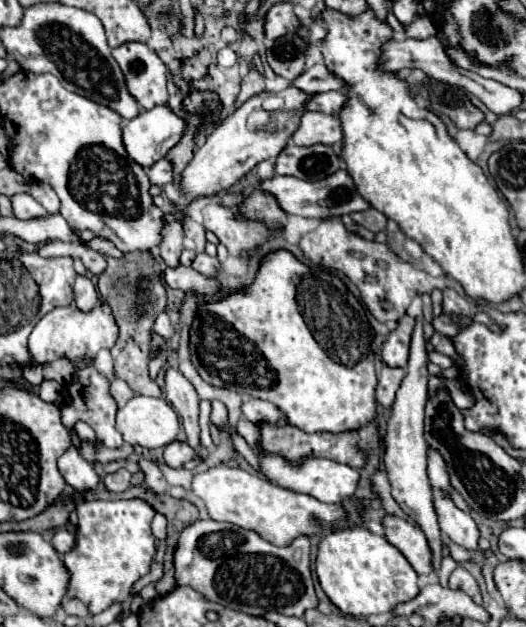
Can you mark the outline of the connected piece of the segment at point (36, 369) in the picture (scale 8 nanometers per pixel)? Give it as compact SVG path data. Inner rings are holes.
M33 363L29 367L23 367L23 377L31 383L31 385L41 385L43 381L43 365Z

